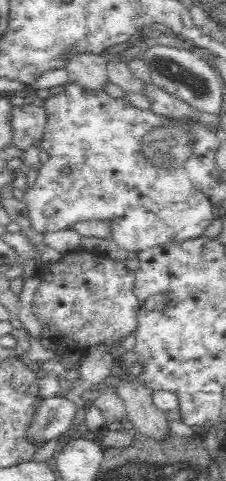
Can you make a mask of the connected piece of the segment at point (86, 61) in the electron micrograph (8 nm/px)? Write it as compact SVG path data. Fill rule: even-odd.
M76 52L67 57L65 61L65 68L69 75L69 80L74 81L80 85L84 84L86 88L104 88L106 85L107 73L106 73L106 61L107 57L102 54L92 52Z

